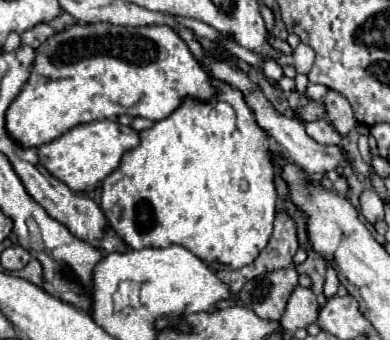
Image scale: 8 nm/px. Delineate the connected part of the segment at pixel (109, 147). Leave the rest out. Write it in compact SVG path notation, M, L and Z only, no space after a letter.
M91 121L81 123L57 137L55 141L49 141L37 149L39 163L61 183L65 183L75 193L89 193L93 191L111 171L119 167L121 155L135 147L139 143L137 131L131 127L123 127L117 121Z

